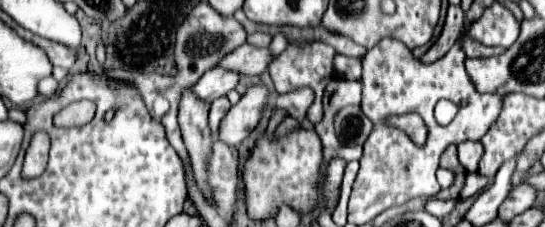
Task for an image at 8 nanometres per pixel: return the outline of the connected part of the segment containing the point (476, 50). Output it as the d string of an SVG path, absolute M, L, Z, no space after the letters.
M462 34L460 36L460 42L462 42L462 50L464 50L464 54L466 56L470 56L470 58L486 58L486 56L498 56L498 54L502 54L506 48L502 48L502 46L484 46L484 44L480 44L478 40L472 40L472 38L466 38L466 34Z

